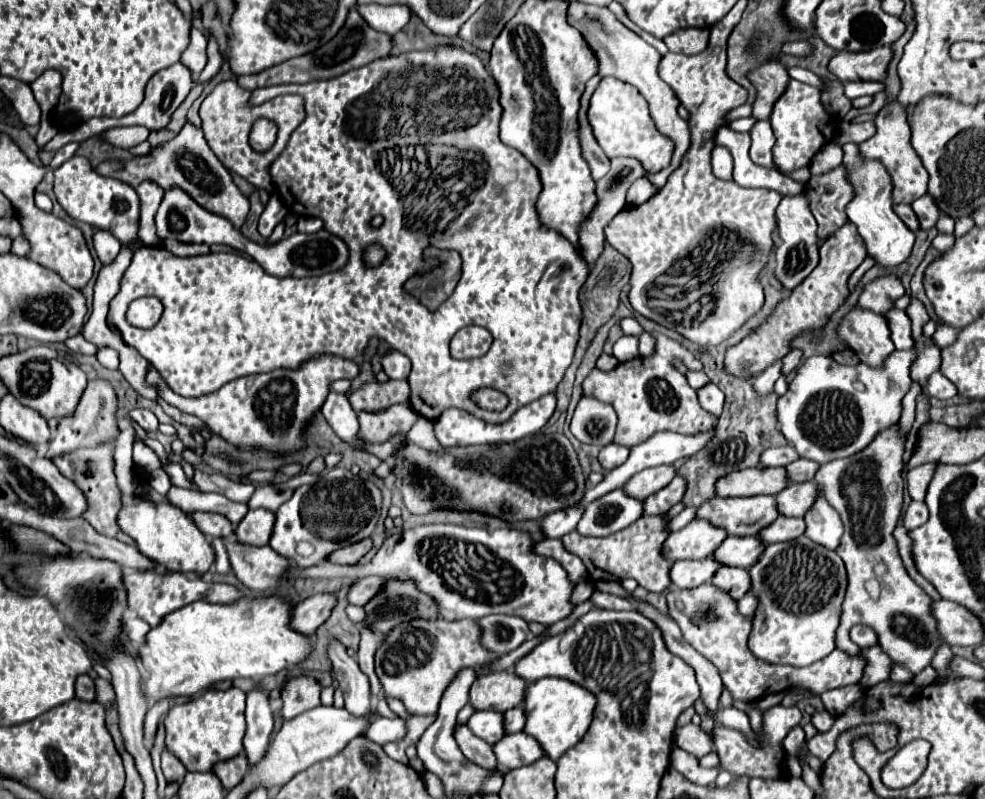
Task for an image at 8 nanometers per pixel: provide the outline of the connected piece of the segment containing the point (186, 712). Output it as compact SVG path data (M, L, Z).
M239 688L229 690L205 690L201 696L173 706L165 716L165 748L177 756L189 772L207 772L215 762L237 756L243 750L245 736L245 694Z

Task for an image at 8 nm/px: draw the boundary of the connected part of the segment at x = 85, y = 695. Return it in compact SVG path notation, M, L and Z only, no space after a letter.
M79 674L77 682L75 682L75 696L79 700L95 700L95 692L93 692L93 678L87 674Z

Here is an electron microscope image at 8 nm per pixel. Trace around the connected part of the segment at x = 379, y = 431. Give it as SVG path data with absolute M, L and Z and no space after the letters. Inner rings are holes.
M393 404L381 412L357 412L361 436L369 442L381 442L397 432L409 432L419 418L409 404Z

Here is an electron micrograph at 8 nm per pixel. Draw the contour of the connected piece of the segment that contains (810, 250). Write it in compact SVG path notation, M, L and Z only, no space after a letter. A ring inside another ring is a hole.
M805 194L799 196L785 196L781 204L777 206L777 234L781 242L775 248L777 266L773 270L775 278L783 284L783 288L793 290L797 284L801 284L817 266L819 262L819 244L817 244L817 222L813 214L809 212L809 204L805 200Z

